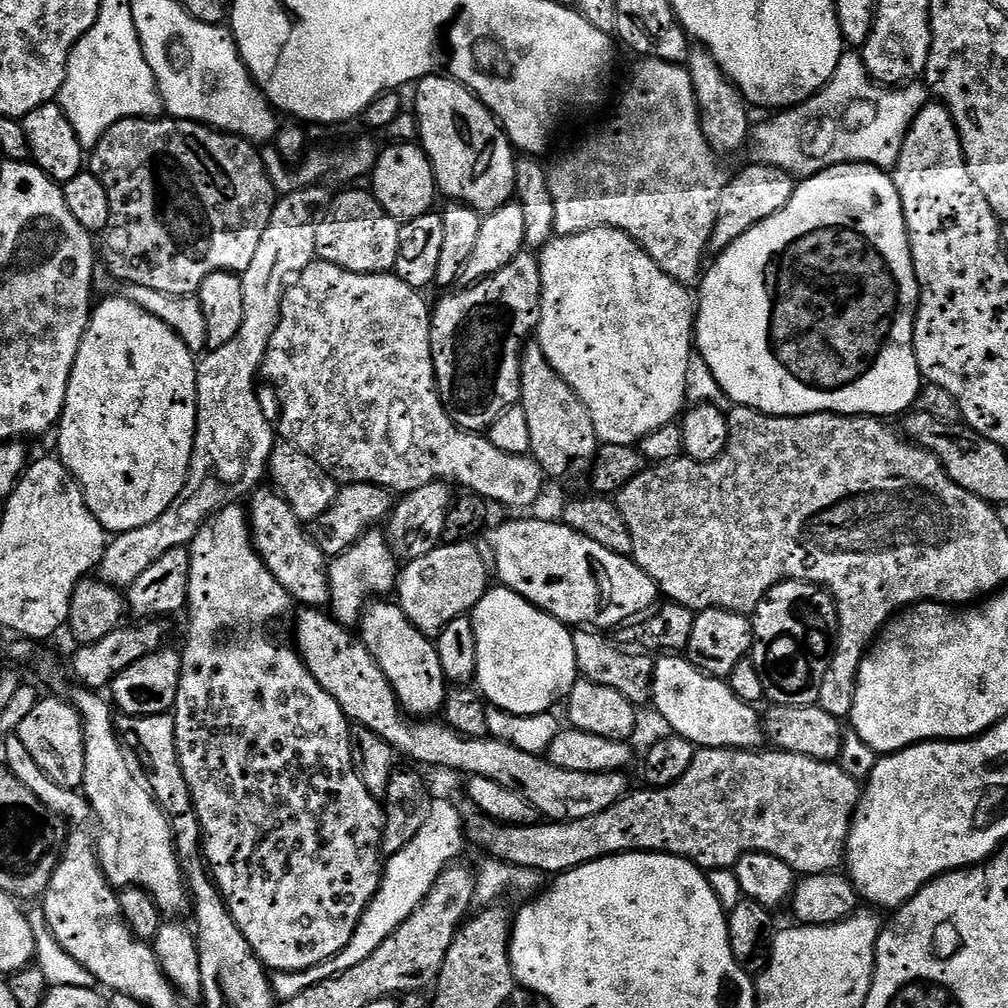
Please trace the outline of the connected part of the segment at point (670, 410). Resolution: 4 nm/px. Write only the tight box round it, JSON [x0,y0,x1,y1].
[534,228,697,446]

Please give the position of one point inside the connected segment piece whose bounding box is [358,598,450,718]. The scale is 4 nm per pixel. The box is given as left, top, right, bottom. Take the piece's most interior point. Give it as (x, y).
(409, 658)

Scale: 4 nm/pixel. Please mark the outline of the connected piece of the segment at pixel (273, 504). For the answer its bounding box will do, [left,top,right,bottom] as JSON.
[250,490,329,608]

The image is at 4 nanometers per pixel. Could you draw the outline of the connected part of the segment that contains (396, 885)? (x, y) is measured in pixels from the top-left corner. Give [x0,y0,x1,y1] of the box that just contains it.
[272,799,466,1002]

